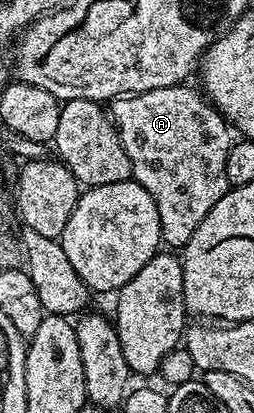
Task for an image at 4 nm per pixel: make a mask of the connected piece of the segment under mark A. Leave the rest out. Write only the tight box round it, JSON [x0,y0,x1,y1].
[109,83,233,251]

